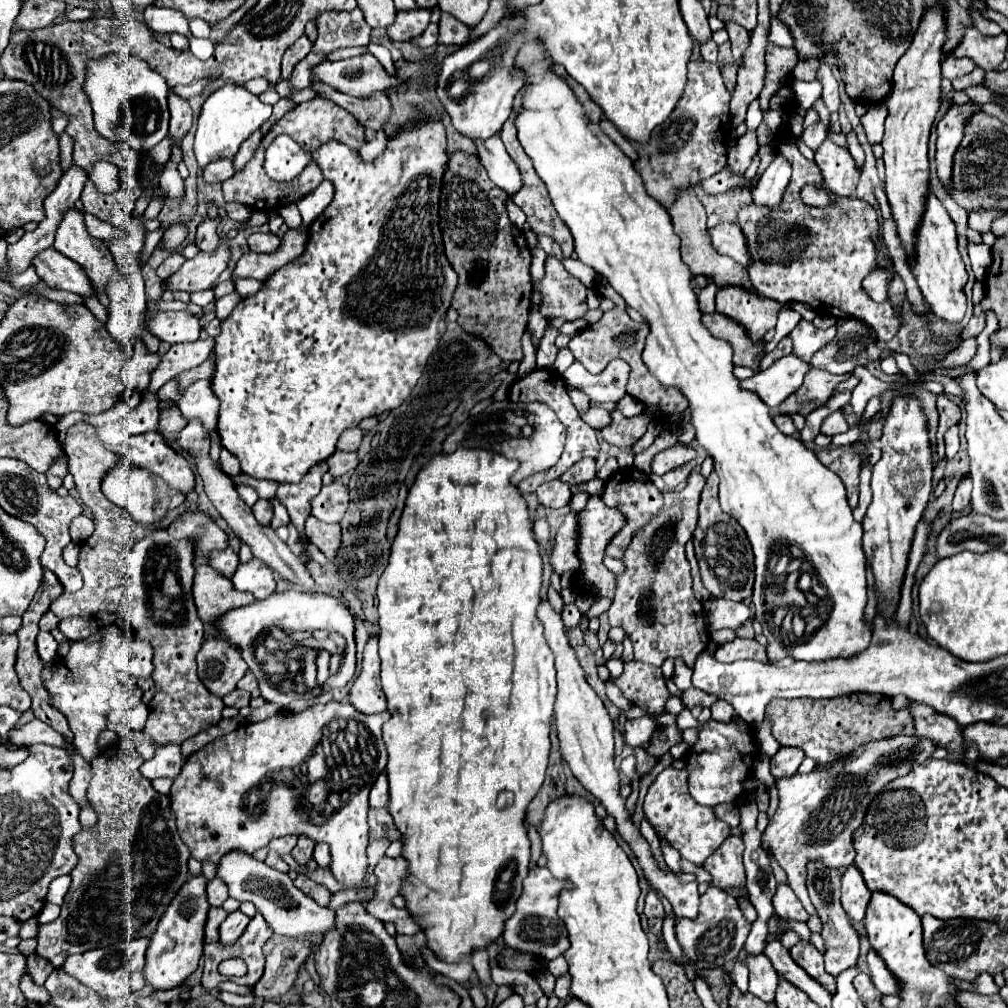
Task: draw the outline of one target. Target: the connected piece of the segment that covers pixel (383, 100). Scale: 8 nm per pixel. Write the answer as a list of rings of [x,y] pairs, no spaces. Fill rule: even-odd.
[[[323,84],[321,86],[313,86],[323,98],[329,98],[333,100],[335,104],[339,104],[341,108],[345,108],[347,112],[351,112],[365,128],[371,128],[375,132],[383,130],[385,124],[389,122],[391,118],[391,102],[387,98],[387,94],[371,94],[371,96],[365,96],[365,98],[351,98],[347,94],[341,94],[337,90],[333,90],[331,86]]]

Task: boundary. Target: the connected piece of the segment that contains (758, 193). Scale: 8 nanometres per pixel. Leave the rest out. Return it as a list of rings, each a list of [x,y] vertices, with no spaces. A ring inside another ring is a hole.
[[[777,154],[771,166],[761,176],[759,184],[753,188],[753,204],[761,208],[777,208],[783,200],[789,178],[791,178],[791,166],[783,156]]]

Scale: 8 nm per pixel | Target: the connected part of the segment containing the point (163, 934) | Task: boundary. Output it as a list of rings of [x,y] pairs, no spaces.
[[[189,876],[185,886],[171,900],[165,916],[159,920],[157,930],[151,936],[151,944],[145,956],[143,976],[145,976],[145,982],[153,986],[157,992],[181,986],[197,970],[199,958],[203,954],[203,924],[209,908],[205,898],[205,884],[207,880],[203,876],[199,878]]]

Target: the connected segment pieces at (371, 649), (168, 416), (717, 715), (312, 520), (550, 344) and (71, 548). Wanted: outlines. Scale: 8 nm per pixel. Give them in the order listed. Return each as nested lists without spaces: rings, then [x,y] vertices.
[[[371,636],[363,650],[361,674],[355,678],[349,700],[363,714],[377,714],[387,710],[387,700],[379,684],[379,654],[377,654],[379,636]]]
[[[173,406],[173,408],[169,408],[169,410],[165,410],[165,412],[161,412],[161,416],[159,416],[159,432],[163,434],[163,438],[167,440],[167,444],[169,446],[173,446],[175,450],[179,450],[179,446],[177,446],[177,432],[179,432],[179,428],[183,428],[187,422],[179,416],[179,408],[177,406]]]
[[[717,700],[717,702],[711,706],[711,718],[713,718],[713,720],[729,722],[733,716],[735,716],[735,710],[733,710],[727,702],[723,702],[723,700]]]
[[[309,516],[305,522],[305,534],[327,558],[333,558],[335,550],[339,548],[339,538],[341,538],[339,524],[327,524],[327,522],[317,520],[315,516]]]
[[[551,328],[545,332],[543,340],[541,340],[541,346],[537,350],[537,366],[543,368],[543,366],[551,366],[555,362],[555,356],[557,356],[557,348],[555,348],[555,338],[557,338],[557,330]]]
[[[71,541],[64,548],[62,553],[65,563],[71,567],[76,567],[78,563],[79,552],[80,552],[80,545]]]

